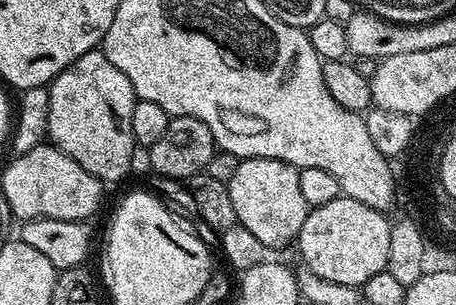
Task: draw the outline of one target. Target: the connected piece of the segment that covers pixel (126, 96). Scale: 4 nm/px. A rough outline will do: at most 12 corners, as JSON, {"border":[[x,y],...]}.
{"border":[[101,50],[50,81],[46,135],[103,185],[136,153],[132,82]]}

